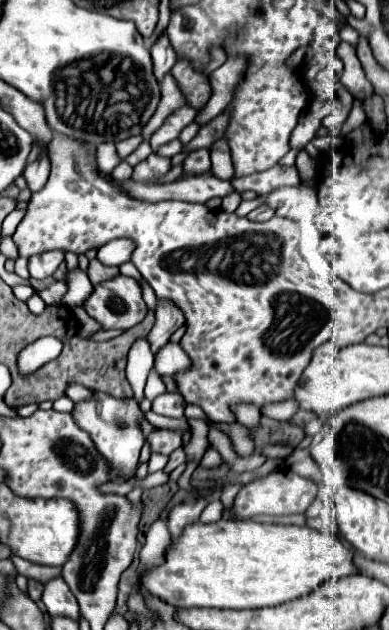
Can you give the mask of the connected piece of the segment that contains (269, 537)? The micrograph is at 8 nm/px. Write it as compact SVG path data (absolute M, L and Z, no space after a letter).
M217 521L217 523L193 523L185 527L179 541L175 541L165 557L165 563L143 577L141 589L151 591L159 599L175 607L219 607L219 609L259 609L275 607L287 601L309 595L319 585L335 577L359 575L353 565L353 551L347 541L337 535L329 535L311 527L299 525L275 525L257 521Z

